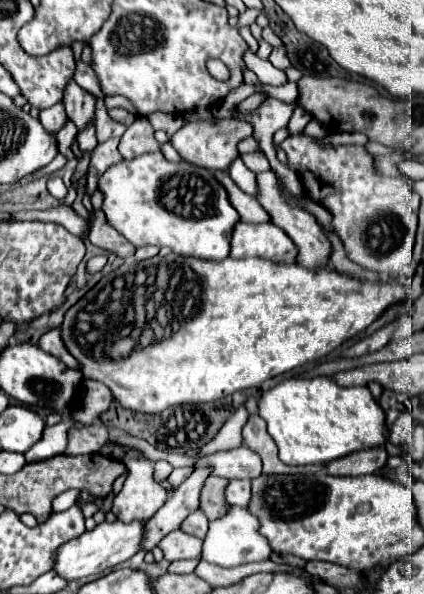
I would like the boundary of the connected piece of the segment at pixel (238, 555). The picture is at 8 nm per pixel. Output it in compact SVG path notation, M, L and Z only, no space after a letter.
M228 505L222 517L208 523L202 559L220 567L238 567L246 563L270 559L270 555L272 555L272 549L268 541L258 533L258 519L254 519L254 515L250 515L246 509L238 505Z

